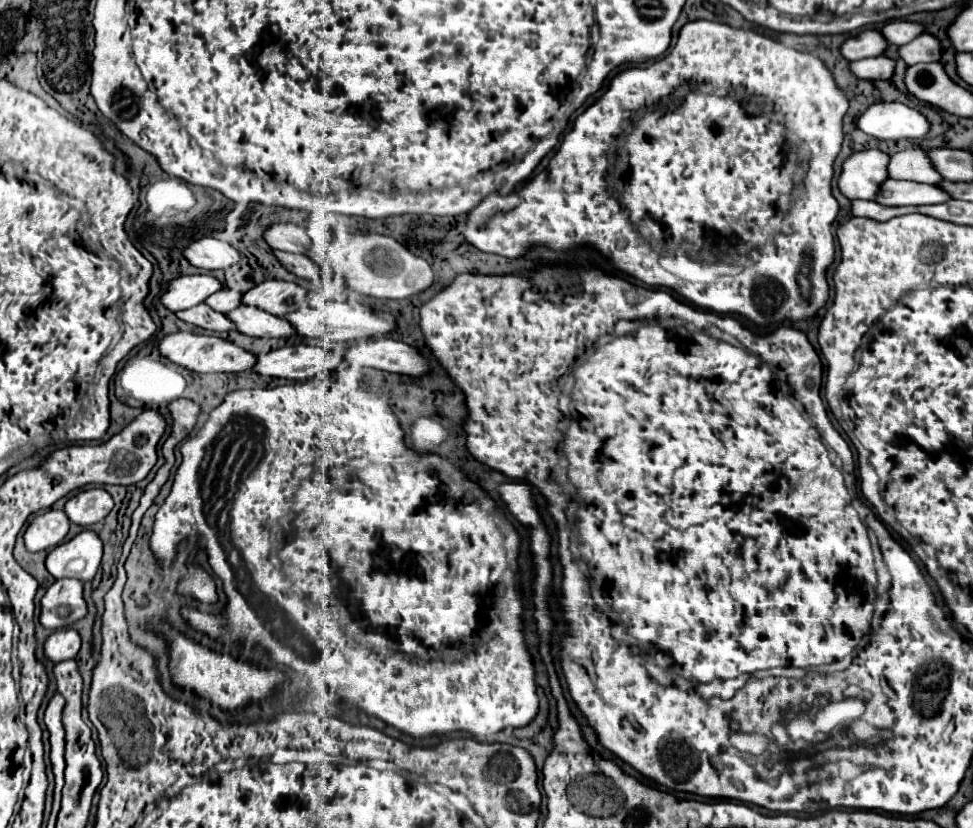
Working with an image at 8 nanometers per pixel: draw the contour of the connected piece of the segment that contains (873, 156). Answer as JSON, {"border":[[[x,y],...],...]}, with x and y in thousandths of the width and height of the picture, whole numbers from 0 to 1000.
{"border":[[[905,181],[879,184],[868,198],[862,213],[862,229],[873,239],[899,242],[908,217],[912,217],[914,186]]]}

